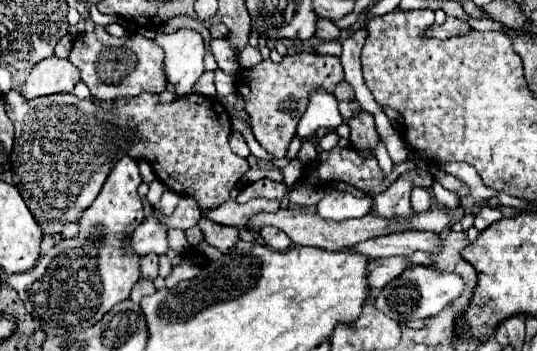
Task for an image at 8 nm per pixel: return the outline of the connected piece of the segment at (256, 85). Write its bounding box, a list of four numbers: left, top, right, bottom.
[236,53,344,157]

